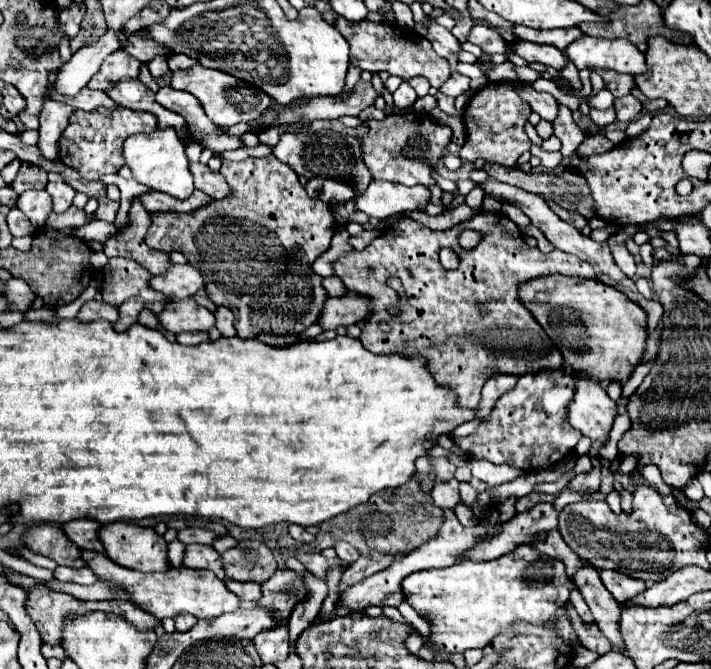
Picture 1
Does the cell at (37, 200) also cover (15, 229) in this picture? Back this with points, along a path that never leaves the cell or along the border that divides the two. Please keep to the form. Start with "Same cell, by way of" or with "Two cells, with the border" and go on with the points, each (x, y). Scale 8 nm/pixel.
Two cells, with the border (17, 206), (37, 230)

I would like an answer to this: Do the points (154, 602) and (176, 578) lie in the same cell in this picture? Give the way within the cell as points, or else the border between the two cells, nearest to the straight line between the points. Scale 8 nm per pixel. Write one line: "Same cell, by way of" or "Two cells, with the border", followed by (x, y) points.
Same cell, by way of (172, 597)

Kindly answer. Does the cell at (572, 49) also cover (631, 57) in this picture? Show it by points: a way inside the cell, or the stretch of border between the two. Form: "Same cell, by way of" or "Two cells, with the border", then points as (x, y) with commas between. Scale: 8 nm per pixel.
Same cell, by way of (594, 53)

